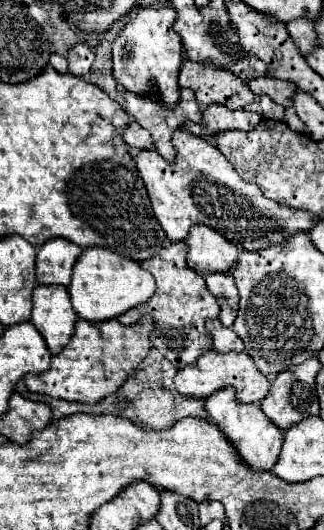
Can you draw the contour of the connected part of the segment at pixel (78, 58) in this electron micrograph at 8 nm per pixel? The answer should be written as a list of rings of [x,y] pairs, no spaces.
[[[75,43],[69,51],[67,51],[67,61],[69,61],[69,71],[73,75],[85,75],[91,69],[91,63],[95,59],[95,53],[85,45],[85,43]]]

